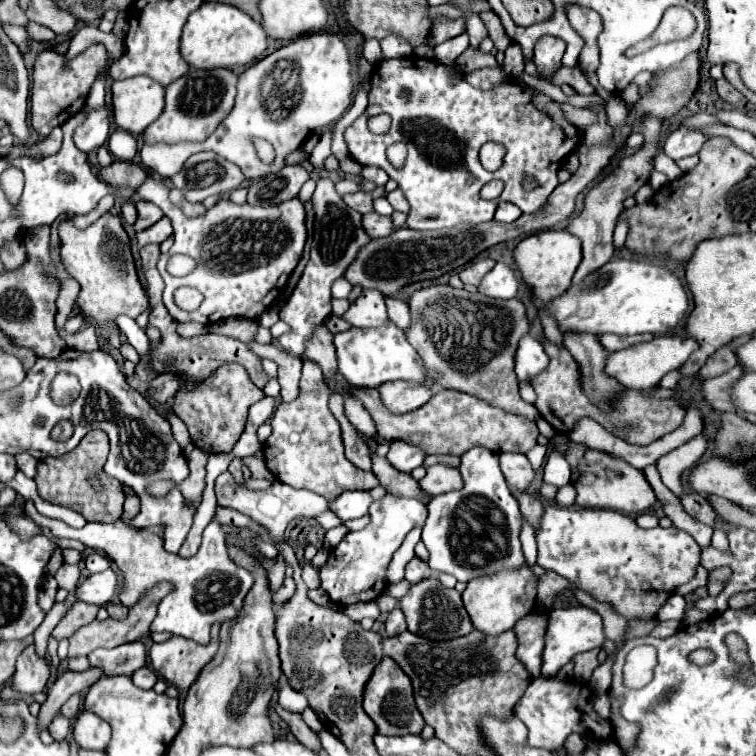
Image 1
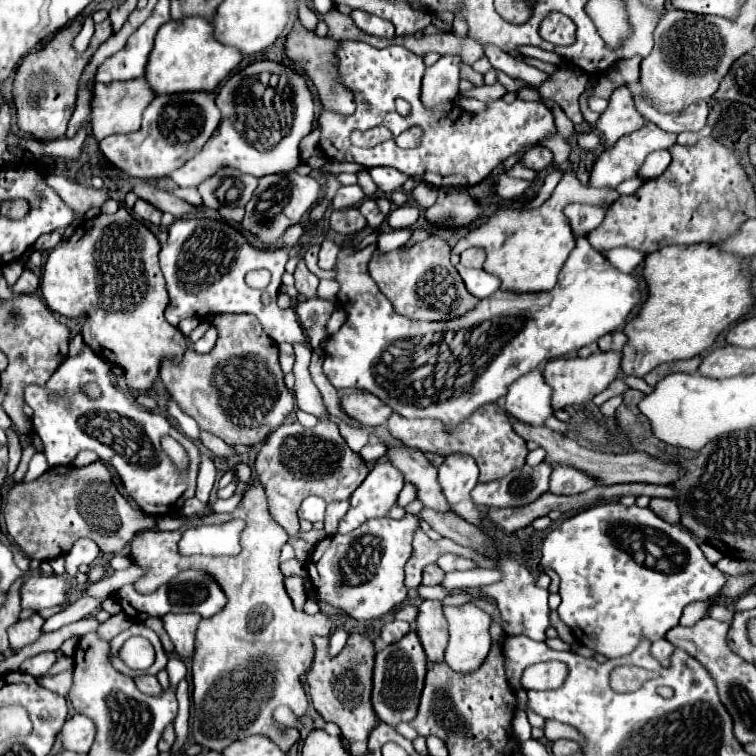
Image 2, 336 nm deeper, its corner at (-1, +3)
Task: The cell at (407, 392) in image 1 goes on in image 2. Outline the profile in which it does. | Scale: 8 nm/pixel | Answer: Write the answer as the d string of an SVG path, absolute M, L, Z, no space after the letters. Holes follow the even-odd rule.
M366 391L344 395L342 405L344 405L344 411L352 419L356 419L358 423L362 423L366 427L380 425L380 423L388 421L388 417L392 415L392 409L384 401L380 401L376 395L366 393Z

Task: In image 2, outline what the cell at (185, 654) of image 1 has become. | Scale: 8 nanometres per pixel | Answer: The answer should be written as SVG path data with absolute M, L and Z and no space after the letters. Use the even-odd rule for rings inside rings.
M168 613L164 615L164 629L170 635L174 649L180 659L190 659L194 655L196 627L200 623L200 615L196 613Z

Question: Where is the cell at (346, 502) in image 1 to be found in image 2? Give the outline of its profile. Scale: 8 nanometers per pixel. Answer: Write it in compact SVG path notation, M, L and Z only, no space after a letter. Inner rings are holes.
M316 495L306 497L298 509L298 517L312 521L312 523L324 521L324 515L326 515L326 501L322 497L316 497Z

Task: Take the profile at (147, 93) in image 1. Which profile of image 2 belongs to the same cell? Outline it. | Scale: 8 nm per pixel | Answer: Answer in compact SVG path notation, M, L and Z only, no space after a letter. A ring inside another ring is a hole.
M144 77L132 81L116 81L116 83L96 83L94 87L94 101L92 101L92 131L98 141L114 133L132 133L140 129L142 113L152 103L156 93L148 85Z

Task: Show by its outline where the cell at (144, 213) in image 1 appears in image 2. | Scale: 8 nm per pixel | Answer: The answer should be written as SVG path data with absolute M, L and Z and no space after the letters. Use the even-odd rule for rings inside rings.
M138 199L134 209L132 209L134 217L142 223L150 223L150 225L160 225L160 217L162 217L162 211L158 211L154 205L150 205L148 201L142 201Z

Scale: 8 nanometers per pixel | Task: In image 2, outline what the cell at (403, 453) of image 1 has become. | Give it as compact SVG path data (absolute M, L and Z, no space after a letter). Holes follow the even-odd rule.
M382 457L374 463L368 477L350 497L350 511L338 523L336 533L350 533L372 517L384 517L386 511L396 503L396 497L404 485L402 473Z

